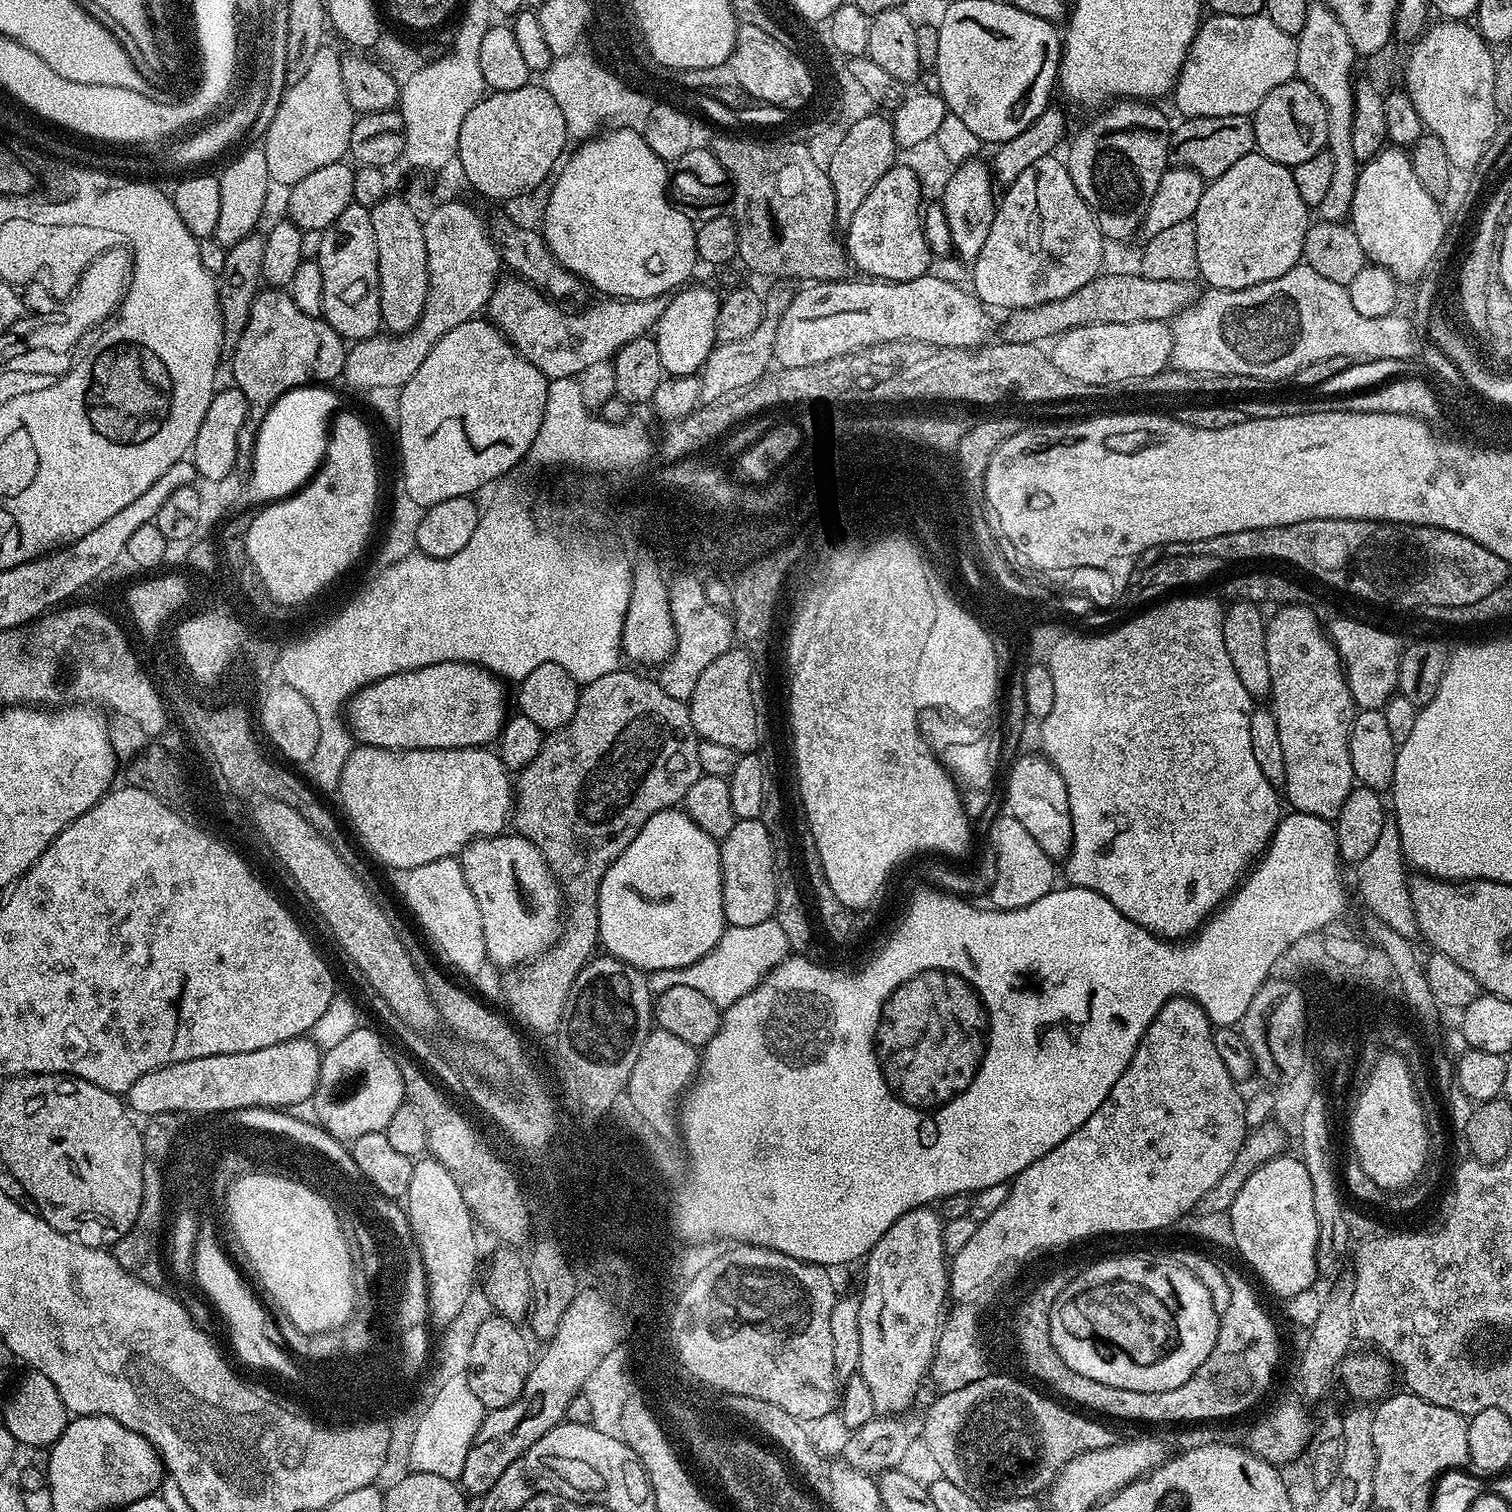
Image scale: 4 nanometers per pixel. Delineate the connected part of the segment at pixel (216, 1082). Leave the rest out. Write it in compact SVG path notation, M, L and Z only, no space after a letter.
M297 1038L295 1040L287 1040L286 1042L278 1042L274 1046L266 1046L266 1050L250 1050L242 1054L218 1054L210 1058L190 1058L186 1062L174 1062L170 1066L162 1066L158 1070L150 1070L150 1074L142 1074L142 1078L138 1078L138 1082L134 1082L134 1086L130 1086L130 1090L126 1093L126 1104L133 1113L141 1112L144 1116L160 1116L163 1112L206 1112L205 1114L213 1114L237 1111L239 1108L292 1110L295 1104L300 1104L303 1100L304 1103L311 1101L312 1096L316 1092L321 1057L322 1049L315 1040L311 1038Z

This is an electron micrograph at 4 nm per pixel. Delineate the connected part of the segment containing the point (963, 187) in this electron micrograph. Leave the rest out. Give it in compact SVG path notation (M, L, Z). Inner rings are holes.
M973 158L960 164L942 189L942 203L946 222L950 226L952 247L955 255L957 257L960 255L962 259L968 260L967 262L974 262L982 246L986 246L986 234L990 234L990 226L994 222L998 203L997 193L992 193L994 173L991 167L985 161L983 164L981 160Z

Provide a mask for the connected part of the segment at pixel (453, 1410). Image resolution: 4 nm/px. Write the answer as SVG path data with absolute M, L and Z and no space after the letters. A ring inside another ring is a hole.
M466 1375L456 1376L448 1381L439 1396L431 1397L429 1406L423 1409L421 1417L417 1422L416 1434L412 1441L409 1452L409 1469L413 1472L441 1475L442 1478L450 1478L457 1481L466 1464L466 1456L469 1454L470 1446L476 1437L481 1424L484 1421L486 1410L482 1402L475 1396L474 1390L470 1389L469 1379Z

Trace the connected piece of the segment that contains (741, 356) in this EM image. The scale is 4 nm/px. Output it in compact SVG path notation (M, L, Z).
M776 282L769 292L766 292L764 301L764 317L762 322L746 338L738 338L738 342L717 343L712 353L706 358L700 377L700 399L703 403L713 404L716 400L722 400L726 396L732 396L742 389L756 384L773 367L772 343L778 338L778 322L790 306L794 295L794 288L788 282Z

